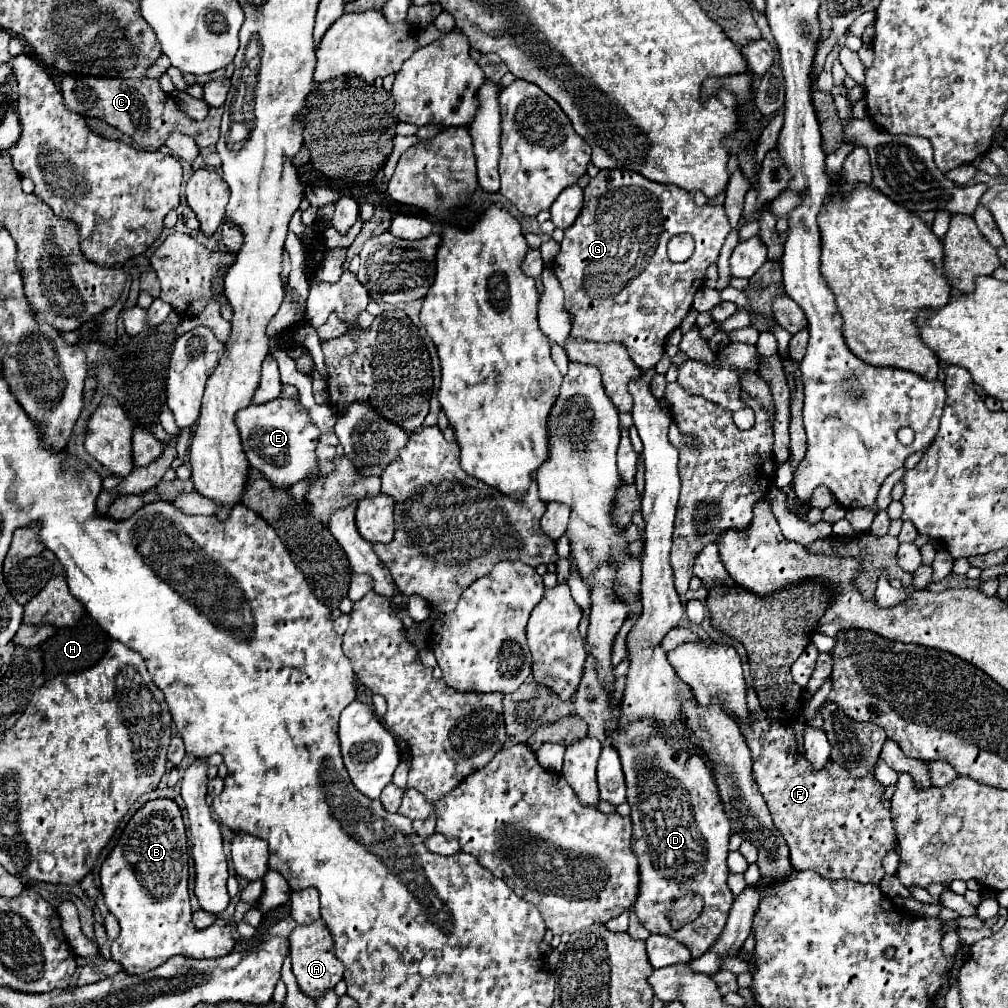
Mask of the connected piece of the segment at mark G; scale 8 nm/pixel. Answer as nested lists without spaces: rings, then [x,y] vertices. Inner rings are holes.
[[[600,170],[598,178],[592,178],[584,188],[584,208],[576,222],[564,230],[564,240],[554,260],[566,310],[574,316],[570,334],[596,342],[620,342],[626,346],[636,368],[654,368],[664,354],[666,336],[680,328],[692,308],[694,294],[704,286],[706,268],[718,260],[728,232],[730,224],[726,222],[722,206],[696,206],[690,192],[678,190],[678,186],[650,182],[632,170]],[[682,232],[694,238],[696,250],[690,260],[676,264],[668,260],[666,244]]]

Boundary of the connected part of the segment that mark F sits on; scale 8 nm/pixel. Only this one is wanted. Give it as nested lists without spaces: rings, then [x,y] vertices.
[[[746,686],[746,702],[750,712],[748,720],[752,722],[740,724],[740,730],[752,752],[754,778],[776,828],[790,848],[794,870],[812,870],[828,880],[846,878],[860,884],[880,884],[884,878],[882,856],[896,844],[890,800],[882,800],[884,788],[874,778],[850,778],[834,762],[826,770],[814,770],[806,758],[796,754],[792,728],[774,722],[760,708],[752,686]]]

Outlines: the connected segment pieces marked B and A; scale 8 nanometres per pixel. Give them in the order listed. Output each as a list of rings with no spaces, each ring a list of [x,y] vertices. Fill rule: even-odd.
[[[152,800],[140,808],[124,828],[116,848],[104,860],[100,870],[102,894],[108,910],[120,922],[120,936],[112,942],[112,960],[120,964],[126,974],[144,974],[158,968],[168,958],[180,954],[188,958],[220,958],[232,952],[236,940],[230,922],[222,918],[204,930],[196,930],[190,912],[188,889],[188,842],[180,808],[172,800]]]
[[[316,920],[310,926],[296,926],[292,930],[292,934],[290,934],[292,972],[296,976],[300,992],[306,994],[306,996],[310,996],[310,998],[324,996],[328,990],[332,990],[342,980],[344,966],[334,956],[334,950],[332,950],[334,944],[332,944],[332,938],[330,938],[328,932],[330,930],[326,930],[326,924],[322,920]]]

